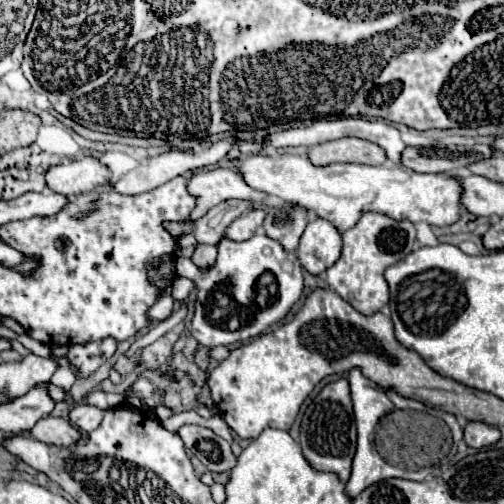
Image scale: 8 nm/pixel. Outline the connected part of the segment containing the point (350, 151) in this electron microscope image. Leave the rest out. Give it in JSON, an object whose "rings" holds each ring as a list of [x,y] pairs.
{"rings":[[[356,137],[314,145],[308,149],[308,159],[314,165],[330,165],[330,163],[384,165],[386,163],[386,155],[378,145]]]}

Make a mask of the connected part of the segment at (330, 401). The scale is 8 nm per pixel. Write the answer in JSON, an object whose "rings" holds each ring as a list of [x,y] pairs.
{"rings":[[[346,379],[334,381],[328,387],[324,387],[314,399],[314,403],[308,405],[300,427],[300,447],[306,461],[314,469],[334,471],[342,481],[350,479],[352,459],[356,451],[356,423],[354,423],[350,387]]]}

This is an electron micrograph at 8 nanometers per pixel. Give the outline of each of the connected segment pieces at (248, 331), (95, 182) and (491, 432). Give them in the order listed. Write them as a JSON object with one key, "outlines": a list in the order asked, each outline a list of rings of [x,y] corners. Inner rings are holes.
{"outlines":[[[[254,235],[248,241],[228,241],[222,239],[218,243],[218,259],[212,267],[200,269],[190,259],[178,259],[176,261],[176,273],[180,277],[186,277],[196,287],[196,303],[194,303],[194,317],[190,333],[192,337],[204,345],[204,347],[216,347],[216,345],[232,345],[240,343],[252,337],[258,337],[262,331],[266,331],[272,323],[280,321],[292,307],[294,301],[298,301],[302,293],[302,265],[296,257],[296,253],[286,251],[276,239],[270,239],[268,235]],[[262,275],[266,275],[264,283],[256,283]]],[[[84,157],[68,165],[50,167],[46,173],[48,187],[60,195],[80,195],[104,187],[112,181],[112,173],[96,157]]],[[[470,421],[464,429],[464,441],[474,449],[496,445],[500,441],[500,429],[482,421]]]]}

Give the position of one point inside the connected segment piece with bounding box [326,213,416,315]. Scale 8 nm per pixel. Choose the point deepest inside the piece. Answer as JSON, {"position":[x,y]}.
{"position":[376,242]}

